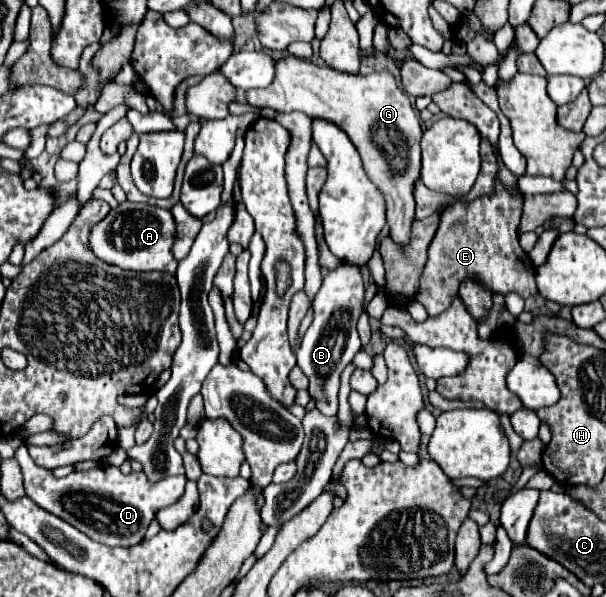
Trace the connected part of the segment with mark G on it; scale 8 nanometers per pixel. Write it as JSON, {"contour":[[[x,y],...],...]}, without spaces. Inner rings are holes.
{"contour":[[[284,56],[274,62],[274,82],[260,90],[246,90],[246,102],[252,108],[304,112],[310,118],[326,118],[344,130],[356,146],[368,178],[384,194],[390,236],[398,244],[410,238],[410,224],[414,220],[412,186],[420,178],[422,126],[408,94],[388,70],[366,76],[344,74],[328,66],[316,66],[304,58]]]}

